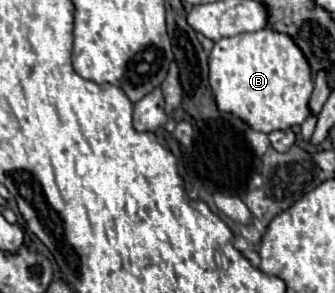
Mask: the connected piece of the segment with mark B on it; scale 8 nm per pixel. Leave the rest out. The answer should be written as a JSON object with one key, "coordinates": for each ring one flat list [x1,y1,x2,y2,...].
{"coordinates":[[275,29,219,39,209,55,209,85,217,107,237,115,255,131,291,129,311,115,309,97,315,85,311,67,295,41]]}

